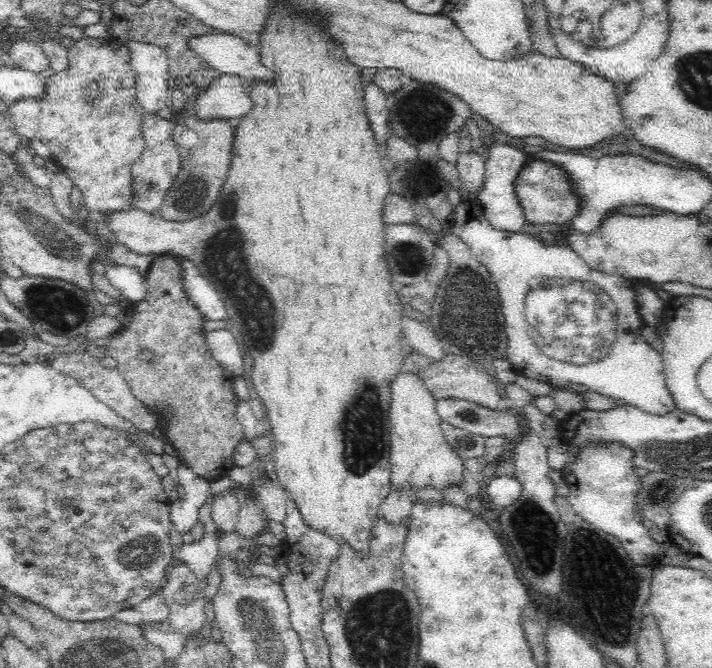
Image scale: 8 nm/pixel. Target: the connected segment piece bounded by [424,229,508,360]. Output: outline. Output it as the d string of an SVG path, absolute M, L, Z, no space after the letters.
M448 229L442 231L437 240L449 256L449 269L446 278L439 284L436 297L432 301L432 316L424 316L437 339L458 346L466 352L471 352L478 360L485 355L494 359L506 359L508 353L508 337L504 334L504 313L498 298L496 285L491 282L490 275L484 265L472 254L468 245Z

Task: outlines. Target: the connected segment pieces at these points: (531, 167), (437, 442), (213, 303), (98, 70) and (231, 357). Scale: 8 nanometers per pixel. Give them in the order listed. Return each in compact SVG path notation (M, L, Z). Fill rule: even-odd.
M532 158L523 166L515 181L515 190L527 224L534 226L556 224L557 228L570 225L580 210L580 197L573 182L558 164Z
M413 372L412 374L398 374L398 378L392 382L392 404L390 404L390 466L391 466L391 486L396 490L400 488L411 488L411 490L419 490L421 488L426 488L426 486L434 486L436 490L444 490L444 488L450 488L450 486L460 486L464 482L463 472L465 470L462 459L455 453L453 448L446 441L443 430L441 429L441 418L435 409L435 402L437 401L431 394L430 391L424 386L421 381L422 378L418 375L418 372Z
M175 256L181 268L183 288L189 301L205 320L227 320L227 310L220 293L200 274L186 257Z
M84 37L68 48L68 66L46 78L44 98L26 98L5 106L15 132L25 142L30 138L48 145L51 158L63 170L74 186L82 191L88 211L114 213L132 207L132 166L145 148L141 126L145 112L136 98L137 74L130 66L129 50L120 42L108 38Z
M228 327L205 333L205 343L213 358L234 377L241 376L244 372L241 347Z

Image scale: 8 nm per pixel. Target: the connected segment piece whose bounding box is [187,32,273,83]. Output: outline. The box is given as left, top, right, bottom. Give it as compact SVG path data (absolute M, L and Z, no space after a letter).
M216 32L192 37L187 43L205 66L220 70L222 78L232 75L247 83L273 78L273 72L261 63L259 49L240 37Z

